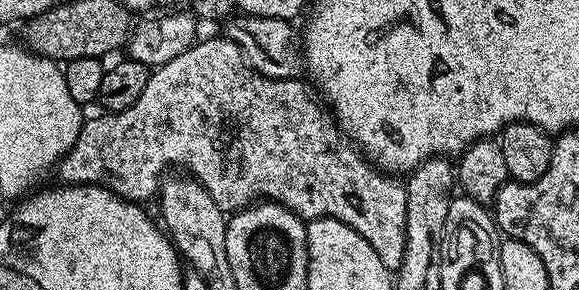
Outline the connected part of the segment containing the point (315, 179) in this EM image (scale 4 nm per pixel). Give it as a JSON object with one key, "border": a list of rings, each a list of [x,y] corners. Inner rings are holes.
{"border":[[[224,37],[205,40],[202,38],[193,44],[193,47],[187,49],[186,52],[179,54],[179,57],[174,57],[171,61],[167,61],[166,64],[156,68],[150,74],[147,81],[147,89],[143,89],[143,93],[139,93],[139,101],[135,101],[135,105],[131,105],[122,111],[100,113],[101,115],[95,116],[94,119],[89,117],[84,120],[78,139],[71,145],[70,151],[62,156],[59,162],[59,170],[61,169],[60,182],[65,185],[92,183],[98,187],[106,187],[108,191],[113,191],[116,195],[121,196],[122,199],[146,201],[145,199],[151,198],[152,195],[154,198],[158,194],[163,182],[163,176],[166,174],[164,171],[168,167],[186,167],[189,170],[186,172],[196,179],[198,183],[203,184],[207,189],[207,193],[211,193],[215,205],[219,205],[221,211],[236,213],[258,201],[268,201],[283,205],[288,211],[295,213],[300,219],[306,221],[310,219],[338,219],[343,221],[343,225],[355,229],[355,233],[359,233],[359,237],[363,237],[363,241],[367,241],[367,245],[371,245],[371,249],[375,249],[375,253],[379,253],[379,261],[383,261],[383,265],[387,265],[390,269],[400,267],[405,246],[407,245],[407,193],[405,192],[405,183],[402,180],[397,180],[400,178],[373,166],[361,154],[353,140],[338,128],[337,121],[333,118],[332,110],[327,109],[326,104],[315,94],[314,88],[309,85],[304,87],[301,82],[300,78],[272,79],[266,75],[260,75],[255,68],[250,67],[245,62],[239,45],[235,45]]]}

